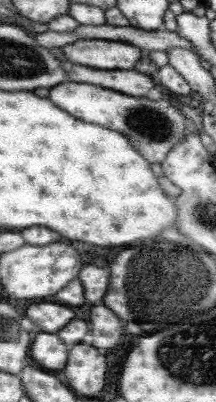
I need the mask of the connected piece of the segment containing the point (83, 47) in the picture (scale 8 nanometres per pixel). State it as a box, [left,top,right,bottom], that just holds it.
[62,40,140,70]

